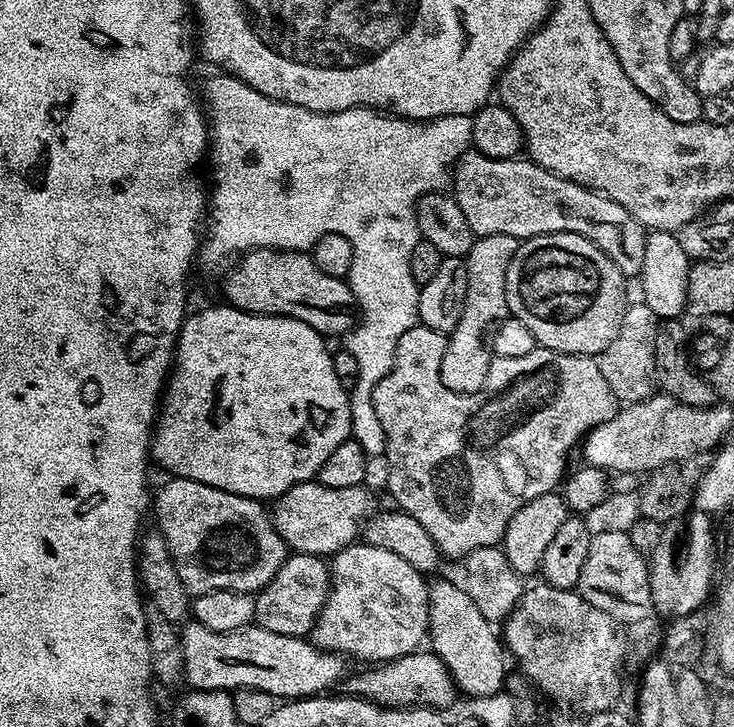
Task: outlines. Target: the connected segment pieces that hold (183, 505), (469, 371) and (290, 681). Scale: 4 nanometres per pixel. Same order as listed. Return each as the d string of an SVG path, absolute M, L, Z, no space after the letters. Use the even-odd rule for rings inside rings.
M178 476L168 478L157 492L155 489L154 512L155 508L155 527L159 528L166 538L170 558L189 597L195 598L214 590L255 594L267 586L270 578L274 578L282 562L290 555L288 545L277 534L272 519L261 501L230 494L226 490L218 490L214 486L206 486L202 482Z
M490 234L489 236L476 236L473 239L471 246L468 247L466 255L463 257L464 262L464 295L460 302L460 313L456 319L456 325L452 328L452 331L447 333L446 340L448 345L445 346L444 352L439 353L440 367L438 369L440 373L440 381L442 386L446 386L446 390L454 390L455 392L473 392L478 390L482 386L482 378L486 378L486 370L488 369L488 361L490 359L489 353L486 351L486 337L490 329L495 325L496 321L501 319L508 312L508 303L506 302L506 294L504 293L504 279L506 278L506 266L510 262L510 258L514 254L514 250L517 246L517 239L510 234Z
M188 622L179 629L178 635L180 637L180 650L182 652L182 676L186 681L188 679L187 687L192 690L199 690L201 692L223 692L225 690L235 690L237 688L253 688L254 690L266 690L266 694L283 698L285 701L298 700L315 696L323 693L331 684L339 685L345 679L346 671L344 672L344 664L346 664L345 657L337 656L334 652L325 652L310 643L307 639L299 636L287 636L286 634L274 634L274 630L266 630L259 626L249 626L246 628L239 628L238 630L230 630L229 632L215 632L214 630L206 630L206 626L197 624L195 622Z

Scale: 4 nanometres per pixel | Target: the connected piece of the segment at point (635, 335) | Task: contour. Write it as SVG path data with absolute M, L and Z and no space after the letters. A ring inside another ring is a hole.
M642 304L627 305L621 311L620 325L606 350L595 357L598 370L602 370L602 378L614 390L617 401L625 405L637 404L653 395L657 387L656 367L654 366L654 338L658 318L650 310L650 306Z

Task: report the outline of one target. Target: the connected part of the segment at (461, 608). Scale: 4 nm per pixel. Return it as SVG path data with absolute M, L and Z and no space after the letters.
M451 579L436 580L427 585L428 627L426 640L431 651L440 659L455 687L464 696L489 696L501 691L504 685L504 660L498 636L492 633L493 625L484 617L482 610L462 594Z

